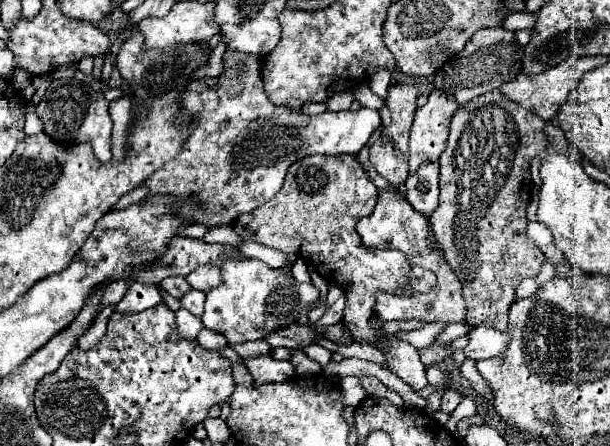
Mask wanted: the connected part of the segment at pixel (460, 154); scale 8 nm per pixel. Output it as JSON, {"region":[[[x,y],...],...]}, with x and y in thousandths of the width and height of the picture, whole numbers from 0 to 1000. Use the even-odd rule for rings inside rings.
{"region":[[[815,200],[759,235],[739,267],[733,334],[723,348],[720,464],[703,487],[703,496],[713,518],[713,536],[730,567],[730,585],[739,594],[759,639],[759,670],[766,679],[762,720],[772,729],[805,729],[808,738],[831,742],[831,702],[838,679],[844,675],[848,639],[861,621],[877,621],[893,585],[887,558],[861,522],[861,464],[874,428],[867,374],[874,352],[890,348],[893,325],[897,307],[890,303],[890,267],[857,244],[851,231],[834,226]]]}

